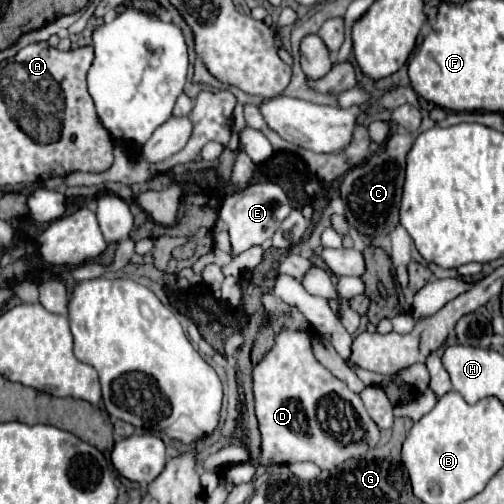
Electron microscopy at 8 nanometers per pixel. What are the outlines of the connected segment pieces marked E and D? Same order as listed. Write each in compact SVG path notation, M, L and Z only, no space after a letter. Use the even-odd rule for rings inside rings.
M258 182L258 184L250 184L240 192L234 192L230 196L226 196L222 200L220 206L220 220L226 224L228 234L230 234L230 254L232 258L240 256L244 250L262 244L264 240L272 238L272 234L280 228L282 220L290 214L292 206L290 200L286 196L286 192L274 184L274 182Z
M284 330L276 336L272 350L254 368L254 398L262 434L262 464L314 462L320 470L332 470L350 458L360 458L380 440L380 428L368 416L360 396L314 358L310 330Z

